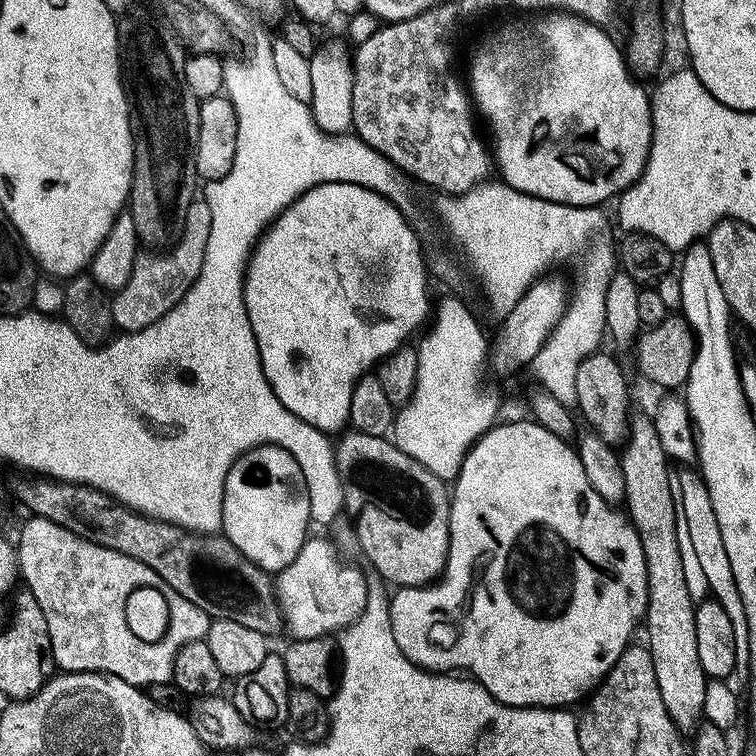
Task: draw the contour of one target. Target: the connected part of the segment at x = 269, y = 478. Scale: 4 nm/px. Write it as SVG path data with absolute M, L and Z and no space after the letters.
M261 444L243 452L230 466L222 502L223 535L242 553L269 574L279 574L309 539L312 503L302 478L302 466L284 448Z

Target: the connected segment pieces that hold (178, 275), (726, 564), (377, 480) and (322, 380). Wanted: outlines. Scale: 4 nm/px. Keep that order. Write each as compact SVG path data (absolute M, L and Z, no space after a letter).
M203 198L193 199L175 243L167 250L144 250L137 255L126 286L119 288L110 300L112 323L121 333L141 332L146 326L158 322L158 318L170 314L170 310L182 302L202 270L206 242L210 242L211 217L206 201Z
M682 466L678 469L680 469L676 472L676 490L680 507L678 516L686 522L686 530L690 534L689 545L692 547L692 557L699 559L698 566L706 574L704 582L711 599L716 600L726 610L726 614L730 614L730 624L734 626L736 665L729 674L727 683L735 693L740 694L747 689L750 678L750 634L742 594L738 594L738 582L734 582L734 570L730 570L730 558L726 554L726 546L722 546L722 530L718 530L718 514L714 514L714 506L710 502L710 494L706 490L704 479L693 467Z
M348 430L335 441L336 469L344 484L344 512L352 519L356 544L372 563L372 568L392 586L421 588L440 579L446 566L450 546L450 488L439 480L422 462L414 462L391 439Z
M319 184L316 188L310 189L309 192L304 192L264 229L263 236L256 241L252 256L248 259L248 268L244 271L246 314L250 318L250 326L254 330L254 338L258 342L260 365L278 398L278 402L282 402L282 406L286 406L286 410L290 410L290 414L302 418L302 422L314 426L319 432L329 434L339 433L349 423L352 387L360 379L358 369L365 362L375 365L381 357L390 353L390 346L384 344L384 331L378 330L378 326L364 324L364 320L360 320L360 316L356 316L355 309L376 308L382 306L382 302L387 300L396 304L408 304L412 300L412 251L407 246L401 246L392 240L364 240L364 235L366 235L364 199L360 197L360 189L353 184Z

